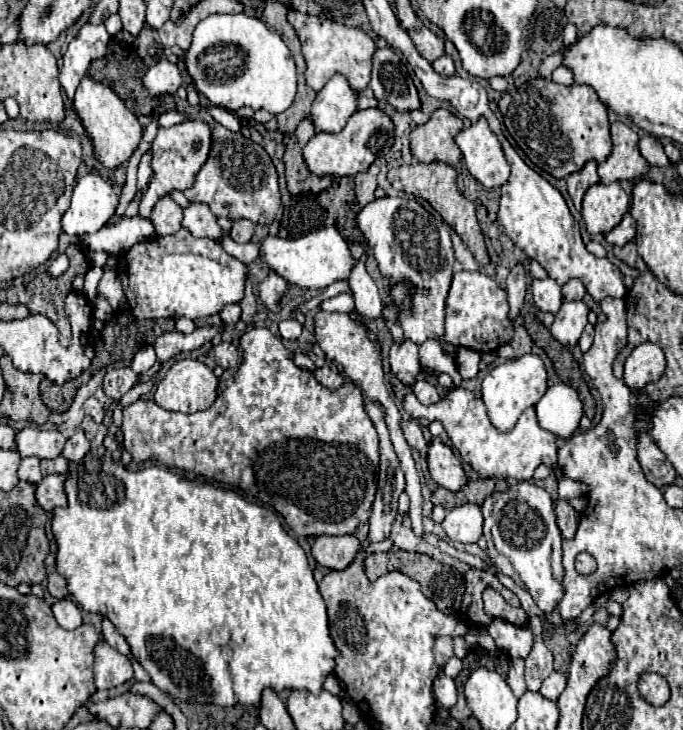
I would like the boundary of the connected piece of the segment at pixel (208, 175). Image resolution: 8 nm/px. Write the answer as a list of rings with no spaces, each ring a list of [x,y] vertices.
[[[212,124],[210,156],[200,168],[194,186],[184,190],[184,196],[190,202],[208,204],[214,216],[224,216],[230,220],[246,218],[264,226],[272,224],[280,208],[278,174],[266,150],[250,138],[244,138],[240,132],[226,130],[222,124]]]

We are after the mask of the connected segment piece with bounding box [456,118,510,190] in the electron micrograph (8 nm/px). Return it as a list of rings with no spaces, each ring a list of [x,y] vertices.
[[[480,118],[470,128],[464,128],[456,136],[456,144],[462,150],[470,174],[480,184],[492,190],[500,188],[502,182],[506,182],[506,178],[510,176],[510,166],[504,158],[498,138],[488,128],[484,118]]]

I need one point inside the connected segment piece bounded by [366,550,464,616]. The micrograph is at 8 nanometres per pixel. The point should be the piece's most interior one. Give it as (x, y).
(443, 585)

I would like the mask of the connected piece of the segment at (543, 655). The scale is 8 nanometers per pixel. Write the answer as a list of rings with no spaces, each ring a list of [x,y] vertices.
[[[534,616],[530,618],[528,626],[534,632],[534,644],[530,656],[526,658],[526,686],[528,690],[536,692],[540,690],[542,680],[554,672],[554,666],[552,666],[552,652],[546,648],[542,640],[542,620]]]

